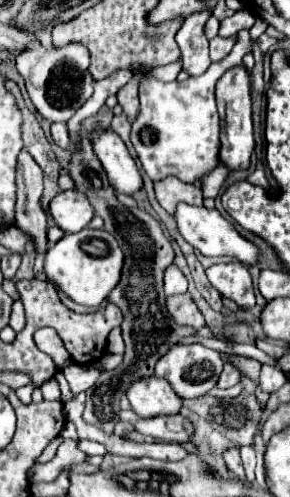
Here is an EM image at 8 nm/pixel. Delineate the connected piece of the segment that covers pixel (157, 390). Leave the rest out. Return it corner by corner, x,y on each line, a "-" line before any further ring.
151,376
149,380
133,382
127,390
127,398
131,402
131,408
141,418
173,416
183,408
183,400
171,390
167,380
155,376

